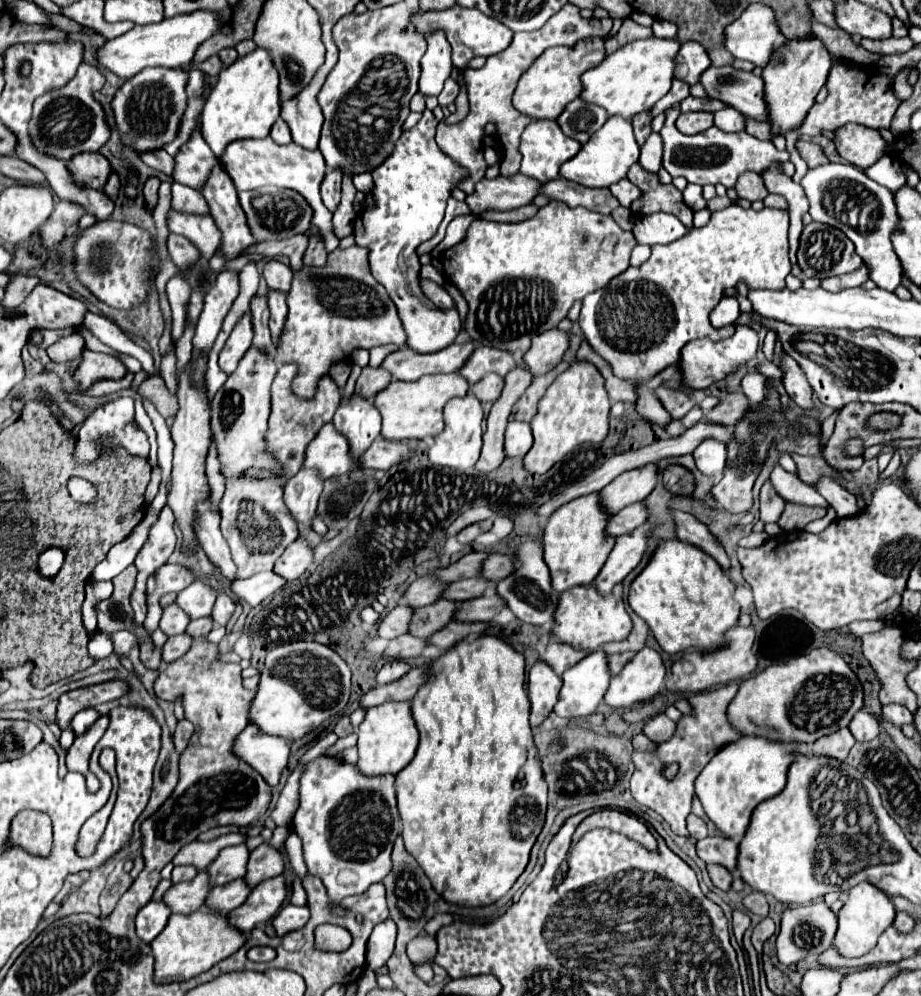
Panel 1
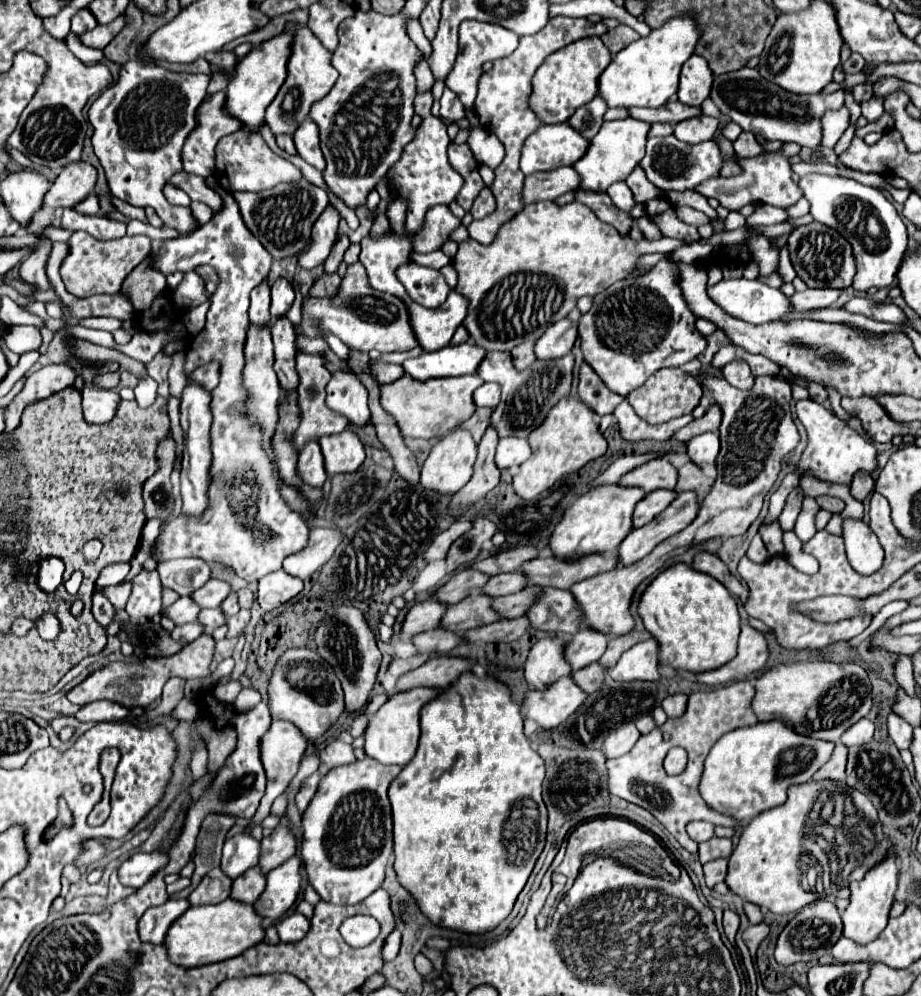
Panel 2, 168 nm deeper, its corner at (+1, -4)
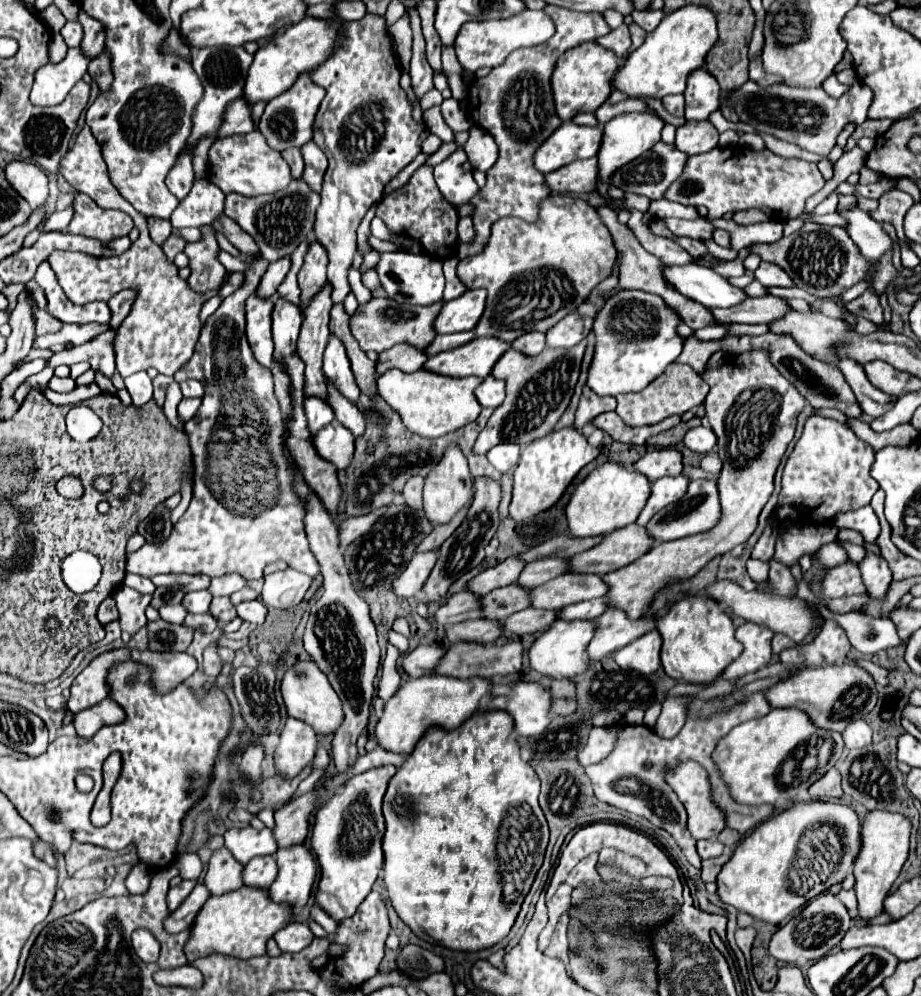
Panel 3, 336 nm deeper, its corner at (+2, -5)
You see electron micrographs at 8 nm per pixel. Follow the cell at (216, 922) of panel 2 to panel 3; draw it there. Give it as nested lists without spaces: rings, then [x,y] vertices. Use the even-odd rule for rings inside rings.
[[[241,886],[233,892],[211,896],[207,906],[199,912],[199,918],[195,918],[195,926],[191,926],[191,938],[185,946],[185,954],[189,962],[195,962],[201,956],[207,956],[211,952],[237,956],[237,958],[253,958],[265,954],[265,944],[277,930],[281,930],[293,914],[293,908],[285,902],[277,904],[269,898],[269,892],[265,888],[251,888]]]

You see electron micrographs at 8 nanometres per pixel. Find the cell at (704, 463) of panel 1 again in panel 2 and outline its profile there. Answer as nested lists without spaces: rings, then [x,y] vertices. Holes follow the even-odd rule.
[[[702,433],[700,437],[692,437],[686,449],[692,463],[696,463],[698,467],[716,465],[716,457],[720,451],[720,437],[716,433]]]

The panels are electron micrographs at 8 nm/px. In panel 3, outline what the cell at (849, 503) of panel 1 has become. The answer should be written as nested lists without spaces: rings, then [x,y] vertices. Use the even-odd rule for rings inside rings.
[[[867,552],[865,560],[859,562],[859,570],[861,570],[861,576],[863,576],[863,584],[867,588],[867,594],[871,598],[883,600],[885,594],[887,594],[887,588],[893,580],[885,558],[881,558],[879,554]]]

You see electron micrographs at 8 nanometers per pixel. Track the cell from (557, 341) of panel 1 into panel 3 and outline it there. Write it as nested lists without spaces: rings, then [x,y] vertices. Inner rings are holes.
[[[579,312],[567,314],[567,318],[559,320],[549,332],[547,332],[547,346],[549,348],[571,348],[579,344],[593,326],[593,318],[581,316]]]

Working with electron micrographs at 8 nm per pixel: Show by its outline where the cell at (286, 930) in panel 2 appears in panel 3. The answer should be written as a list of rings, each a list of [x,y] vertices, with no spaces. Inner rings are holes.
[[[289,922],[283,930],[279,930],[275,936],[277,946],[281,952],[301,952],[305,946],[311,944],[313,932],[309,930],[307,924],[301,922]]]

